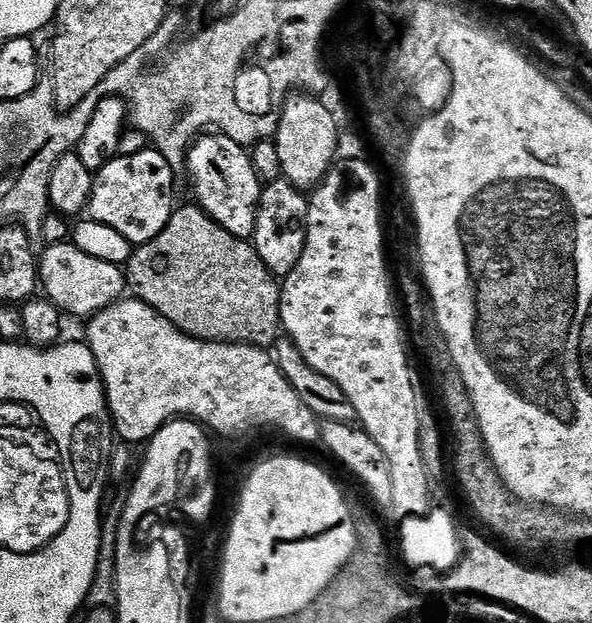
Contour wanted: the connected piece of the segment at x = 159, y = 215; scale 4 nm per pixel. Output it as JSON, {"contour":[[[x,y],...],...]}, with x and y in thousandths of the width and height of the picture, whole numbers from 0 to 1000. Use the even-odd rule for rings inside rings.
{"contour":[[[262,239],[228,249],[201,249],[160,279],[149,334],[150,350],[160,352],[169,361],[196,368],[203,380],[216,380],[221,393],[257,387],[296,342],[294,292],[297,283],[291,265],[284,265]]]}

